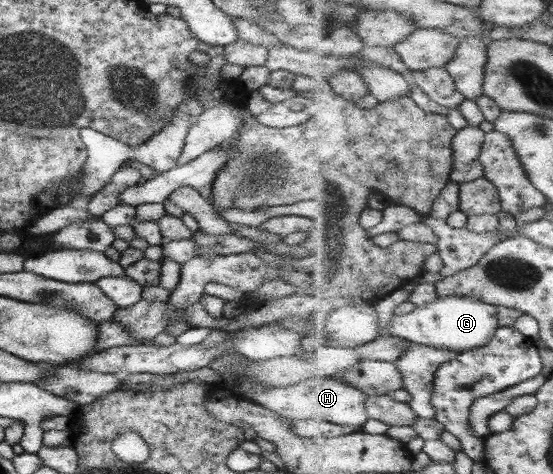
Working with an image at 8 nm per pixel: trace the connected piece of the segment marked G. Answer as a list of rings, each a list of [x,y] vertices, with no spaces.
[[[453,295],[450,298],[438,297],[438,300],[418,306],[414,312],[402,316],[394,313],[388,327],[394,336],[460,353],[488,345],[500,328],[500,319],[498,319],[498,307],[468,296]]]

